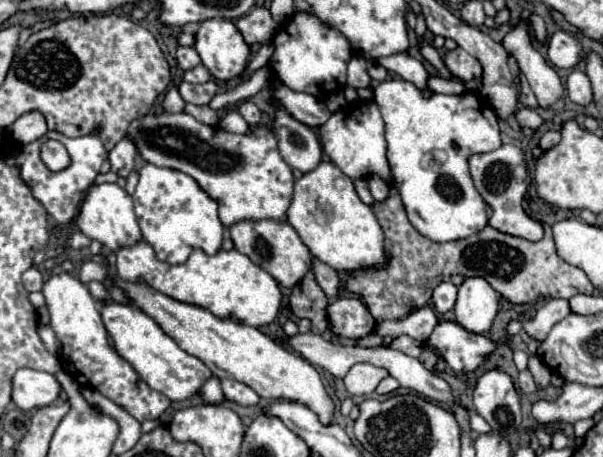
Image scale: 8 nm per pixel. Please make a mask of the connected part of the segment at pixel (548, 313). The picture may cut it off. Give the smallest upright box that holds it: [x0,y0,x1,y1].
[523,299,571,341]

